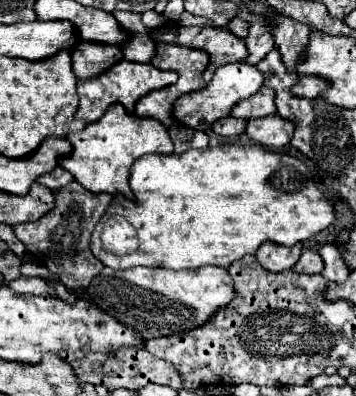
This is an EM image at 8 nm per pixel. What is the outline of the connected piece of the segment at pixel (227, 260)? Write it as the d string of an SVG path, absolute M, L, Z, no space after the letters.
M231 144L203 150L187 150L183 154L145 154L133 162L129 184L135 200L131 202L123 198L121 210L117 210L117 214L125 216L125 220L129 220L137 230L139 248L125 256L117 256L103 248L103 222L113 212L105 214L91 236L91 252L95 254L95 258L115 270L127 270L135 266L183 270L201 268L207 264L227 268L235 260L241 260L245 254L255 254L257 248L267 240L283 246L293 246L325 230L335 220L331 202L325 200L323 194L315 188L313 180L307 178L307 166L299 158L263 150L263 146Z

